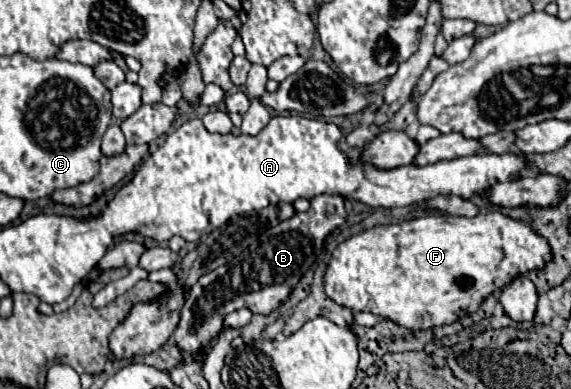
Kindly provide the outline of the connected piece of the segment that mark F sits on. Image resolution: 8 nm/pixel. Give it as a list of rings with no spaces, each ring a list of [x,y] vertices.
[[[479,212],[479,216],[473,216],[473,218],[465,218],[465,216],[451,216],[451,214],[435,214],[435,216],[421,216],[421,218],[413,218],[413,220],[405,220],[405,222],[399,222],[399,224],[387,224],[387,226],[373,226],[361,234],[355,234],[351,238],[347,238],[345,242],[341,242],[335,252],[331,254],[331,260],[327,264],[327,270],[325,270],[325,278],[323,278],[323,284],[325,284],[325,294],[337,302],[339,306],[345,306],[353,312],[357,310],[363,310],[363,312],[371,312],[371,314],[377,314],[381,318],[387,318],[387,320],[393,320],[395,324],[403,326],[403,328],[411,328],[411,330],[427,330],[427,328],[433,328],[433,326],[443,326],[443,324],[451,324],[471,312],[475,312],[479,308],[479,304],[495,290],[507,286],[515,276],[527,272],[527,270],[537,270],[537,268],[543,268],[543,264],[551,258],[551,250],[549,250],[549,244],[531,230],[531,226],[527,222],[521,222],[521,220],[513,220],[509,216],[503,216],[501,212]]]

